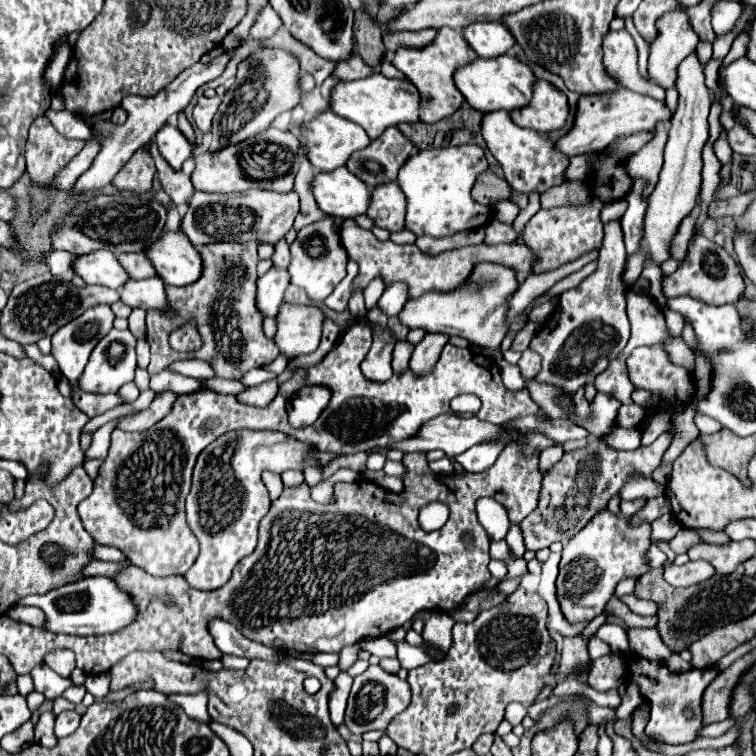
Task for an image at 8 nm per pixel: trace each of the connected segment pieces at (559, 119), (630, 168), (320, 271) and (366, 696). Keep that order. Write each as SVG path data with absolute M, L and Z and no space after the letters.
M537 80L533 98L525 108L513 110L511 118L517 126L537 132L553 132L565 126L569 118L567 96L547 80Z
M657 124L657 128L653 128L651 132L653 132L653 140L649 140L649 144L645 144L645 148L641 148L641 152L637 152L635 156L631 156L627 160L627 172L631 176L641 176L649 182L649 186L645 188L647 194L653 192L653 188L657 184L657 176L663 166L665 140L669 138L667 124Z
M325 216L297 232L297 240L291 244L291 264L289 264L291 282L305 288L305 292L313 300L325 300L333 292L333 288L345 278L347 260L349 260L347 252L335 228L335 218Z
M369 666L363 674L355 676L353 688L347 700L347 712L345 712L345 726L353 734L363 734L367 730L385 730L387 724L403 712L411 702L411 690L405 680L401 680L397 674L385 672L381 666Z

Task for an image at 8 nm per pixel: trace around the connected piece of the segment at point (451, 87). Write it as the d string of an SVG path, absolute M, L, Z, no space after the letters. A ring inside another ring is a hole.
M441 28L437 38L433 40L433 44L429 44L427 48L421 48L421 50L399 48L395 52L393 66L397 70L401 70L417 86L417 90L429 98L429 102L423 104L421 110L419 110L421 122L433 124L437 120L443 120L445 116L451 116L453 112L457 112L457 108L461 108L465 98L461 96L461 92L455 86L453 74L455 74L457 68L471 64L473 60L475 60L475 54L473 54L473 50L469 50L467 40L453 28Z

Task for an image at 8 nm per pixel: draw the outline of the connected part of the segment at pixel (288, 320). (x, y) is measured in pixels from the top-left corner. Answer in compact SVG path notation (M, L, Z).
M283 302L277 314L275 344L283 354L301 356L317 350L321 342L325 314L317 306L299 306Z

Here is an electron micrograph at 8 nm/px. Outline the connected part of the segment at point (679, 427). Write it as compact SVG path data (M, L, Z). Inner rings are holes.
M686 407L682 412L672 416L671 421L676 434L671 445L666 450L661 464L674 462L682 454L683 450L698 437L699 430L694 423L694 414L695 412L691 408Z

